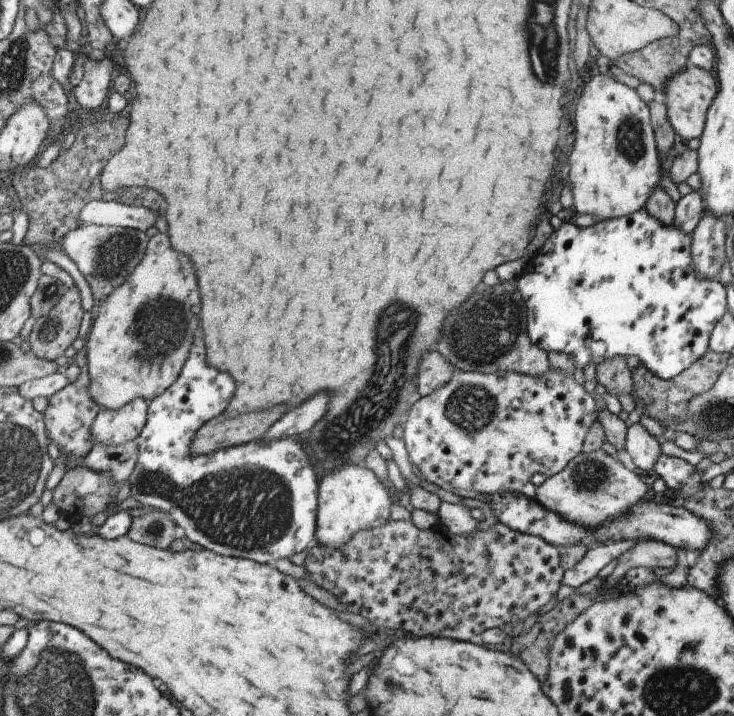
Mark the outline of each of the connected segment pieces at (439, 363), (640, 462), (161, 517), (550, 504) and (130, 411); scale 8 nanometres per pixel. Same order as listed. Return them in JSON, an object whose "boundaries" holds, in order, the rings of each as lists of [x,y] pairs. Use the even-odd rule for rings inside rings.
{"boundaries":[[[[435,350],[429,352],[429,356],[425,354],[421,360],[419,376],[417,376],[419,396],[425,398],[433,394],[435,390],[439,390],[441,386],[447,386],[451,382],[451,376],[453,376],[453,366],[443,358],[443,354]]],[[[631,424],[625,436],[625,452],[631,456],[631,462],[639,470],[653,470],[657,458],[661,456],[661,448],[653,436],[639,424]]],[[[151,510],[133,520],[133,528],[129,536],[135,542],[143,542],[159,548],[171,548],[171,544],[181,536],[181,530],[171,516],[167,516],[161,510]]],[[[601,448],[595,452],[579,452],[573,456],[573,462],[561,470],[555,478],[545,478],[535,488],[535,500],[541,508],[561,516],[565,522],[573,522],[573,526],[581,526],[585,530],[593,530],[603,522],[625,518],[625,512],[637,508],[639,502],[645,502],[647,486],[635,472],[629,472],[615,456],[603,452]]],[[[137,398],[137,402],[125,406],[125,410],[101,410],[101,416],[93,426],[93,444],[121,446],[137,442],[149,422],[149,406],[149,402]]]]}

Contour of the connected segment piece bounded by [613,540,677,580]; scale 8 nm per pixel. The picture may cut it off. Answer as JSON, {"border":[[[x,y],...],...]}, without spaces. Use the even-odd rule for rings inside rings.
{"border":[[[643,540],[625,550],[613,568],[615,580],[633,568],[673,568],[677,564],[677,550],[657,540]]]}

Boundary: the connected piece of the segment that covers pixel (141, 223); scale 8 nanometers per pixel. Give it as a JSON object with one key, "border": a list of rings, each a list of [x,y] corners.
{"border":[[[95,200],[89,202],[79,214],[79,230],[87,226],[113,226],[113,228],[133,228],[149,230],[157,222],[159,214],[147,208],[121,206],[113,200]]]}

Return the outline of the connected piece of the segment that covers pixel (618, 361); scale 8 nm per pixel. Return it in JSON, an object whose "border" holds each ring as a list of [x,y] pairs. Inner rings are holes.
{"border":[[[609,358],[595,366],[597,384],[605,388],[609,396],[631,396],[631,370],[627,368],[625,358]]]}

